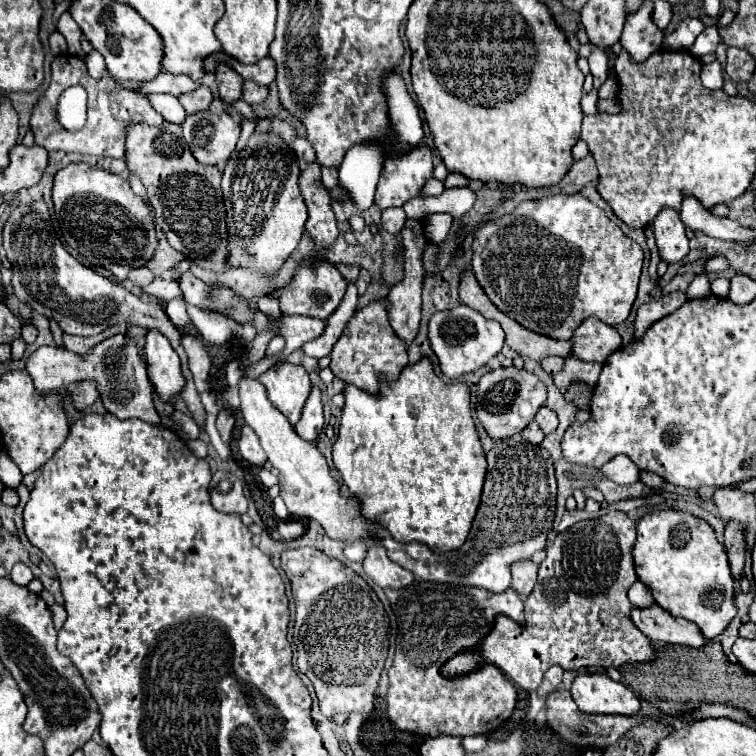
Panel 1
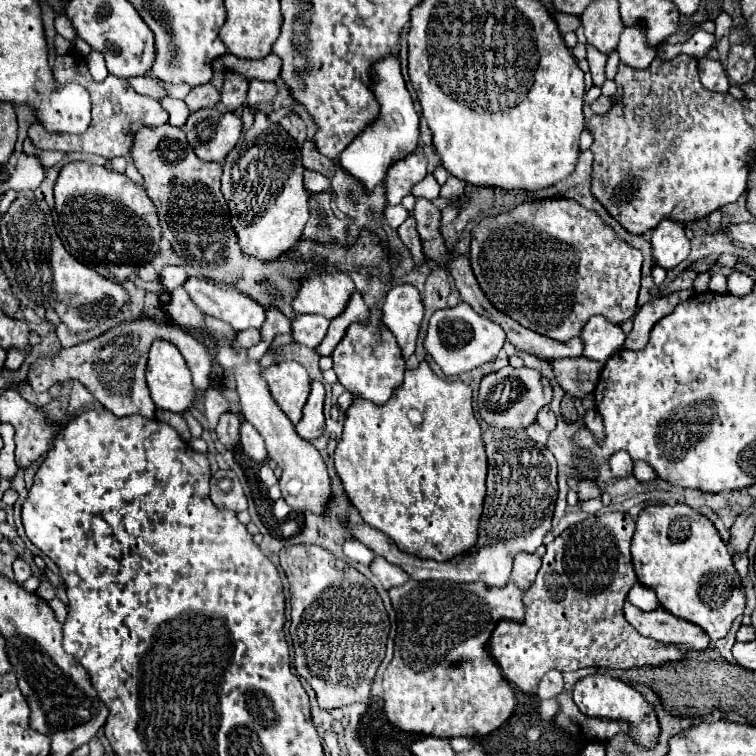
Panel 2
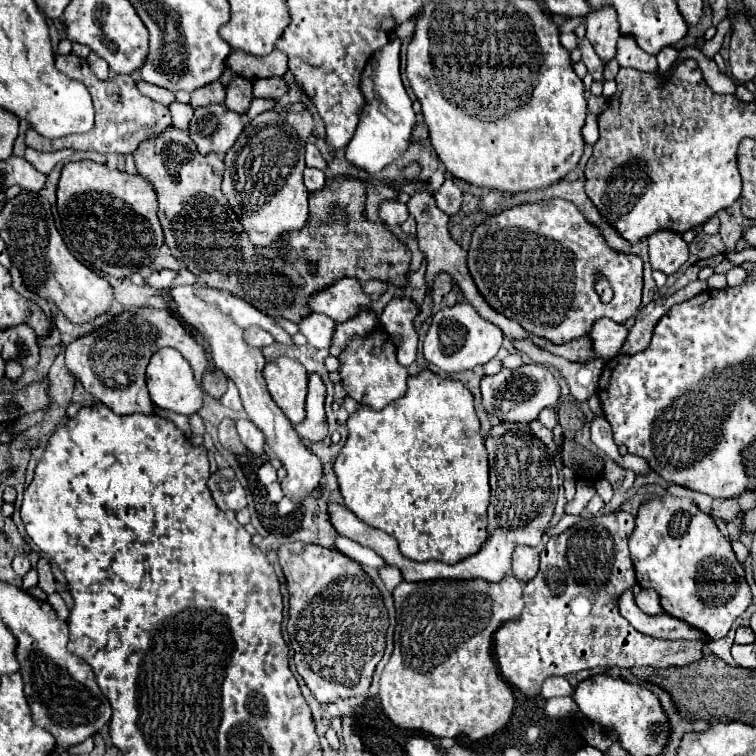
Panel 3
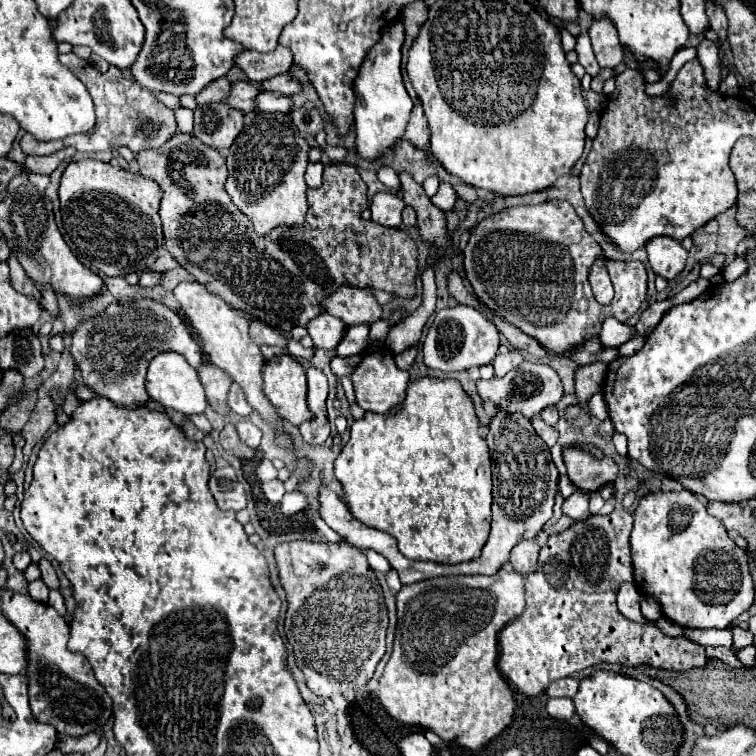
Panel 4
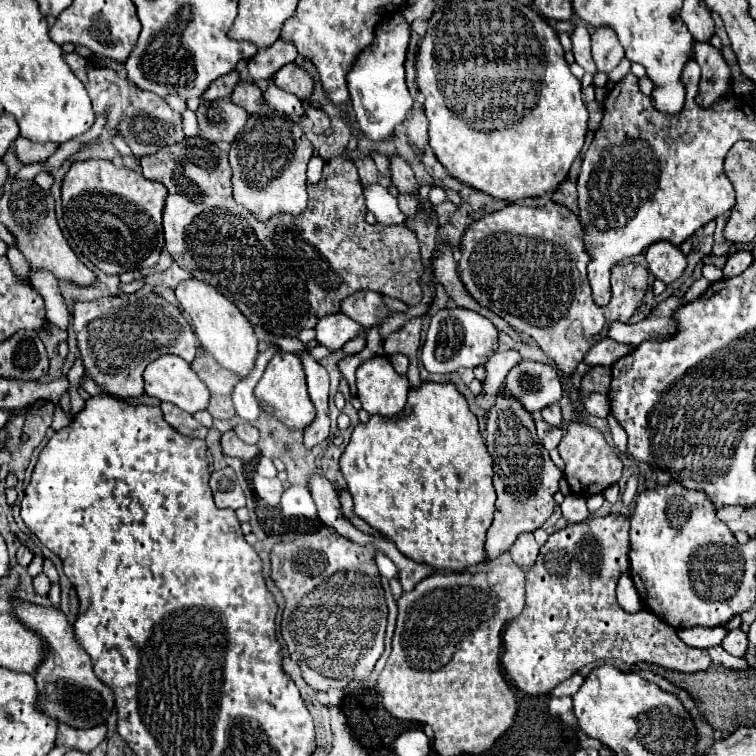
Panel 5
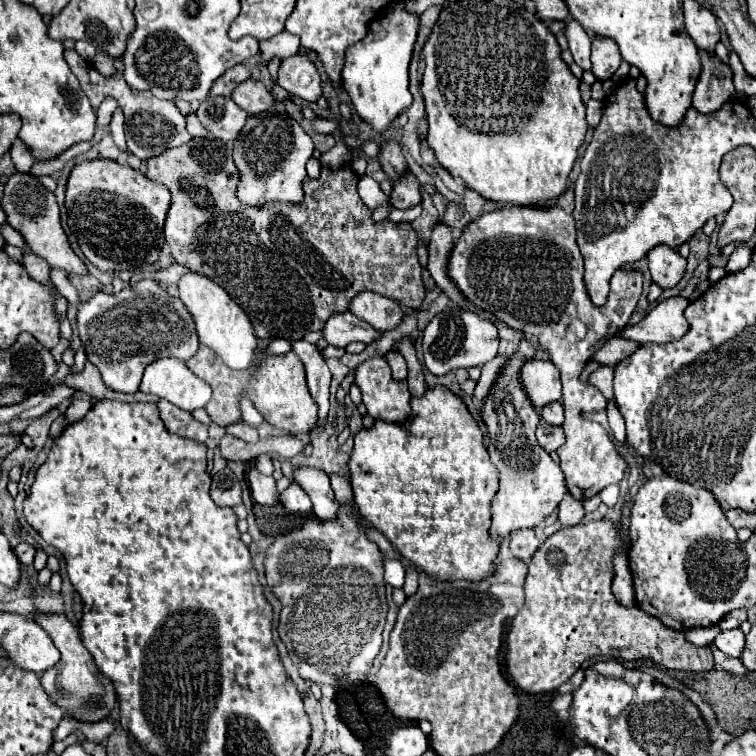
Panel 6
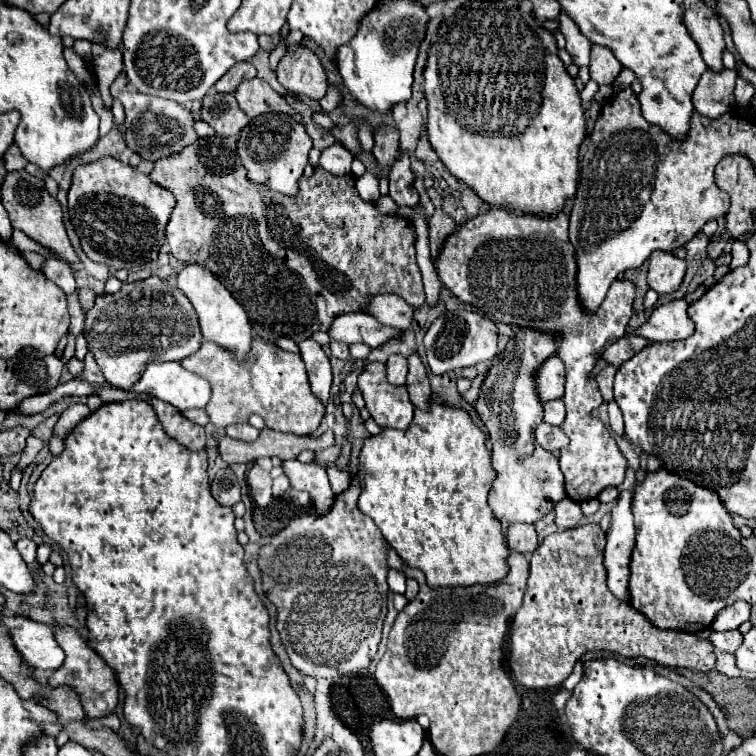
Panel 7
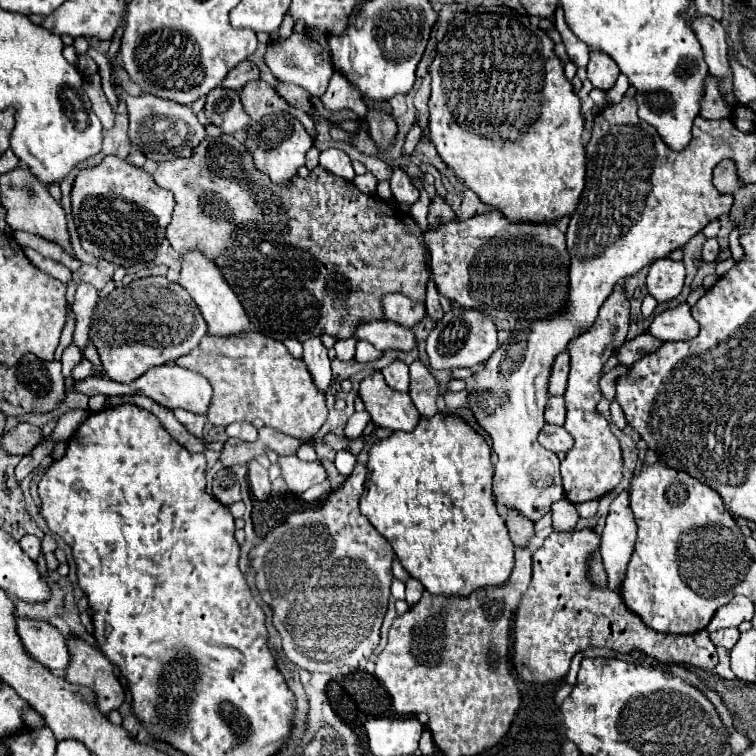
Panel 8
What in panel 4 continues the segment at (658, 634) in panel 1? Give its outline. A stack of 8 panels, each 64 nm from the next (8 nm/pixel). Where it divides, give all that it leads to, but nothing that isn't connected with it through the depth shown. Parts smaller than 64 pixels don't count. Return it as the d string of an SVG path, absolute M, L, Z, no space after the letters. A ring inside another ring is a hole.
M622 584L622 588L618 590L618 610L622 616L626 616L636 624L646 624L646 622L654 624L640 612L640 594L634 584ZM660 616L660 618L656 620L656 624L658 624L658 628L660 628L666 636L682 636L682 634L684 634L684 628L682 628L682 626L676 626L672 620L668 620L668 618L664 618L664 616Z

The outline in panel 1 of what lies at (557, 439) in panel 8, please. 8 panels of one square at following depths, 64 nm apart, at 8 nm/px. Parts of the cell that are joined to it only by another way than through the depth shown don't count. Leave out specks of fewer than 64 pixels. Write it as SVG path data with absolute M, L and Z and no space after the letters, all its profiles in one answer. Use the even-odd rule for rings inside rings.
M530 422L530 424L522 430L522 438L524 438L526 442L530 442L530 444L540 444L542 438L544 438L544 434L540 432L540 428L538 428L536 422Z

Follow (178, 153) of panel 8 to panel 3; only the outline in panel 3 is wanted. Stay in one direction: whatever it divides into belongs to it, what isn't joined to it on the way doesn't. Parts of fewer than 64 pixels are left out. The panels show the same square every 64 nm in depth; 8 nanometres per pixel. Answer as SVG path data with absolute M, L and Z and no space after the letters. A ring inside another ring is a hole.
M66 54L66 56L56 56L56 70L66 74L72 80L82 82L94 100L94 110L96 110L96 124L90 132L86 134L74 134L74 136L66 136L66 138L44 138L40 136L34 128L28 128L26 132L26 146L34 148L34 150L42 150L42 152L54 152L54 150L62 150L62 148L72 148L72 150L92 150L92 152L100 152L100 154L132 154L136 150L136 146L140 144L140 140L144 138L152 138L158 136L164 128L170 126L170 110L160 104L154 102L148 96L142 96L136 88L136 82L132 80L132 76L110 76L108 80L98 80L88 62L84 58L78 58L76 54Z

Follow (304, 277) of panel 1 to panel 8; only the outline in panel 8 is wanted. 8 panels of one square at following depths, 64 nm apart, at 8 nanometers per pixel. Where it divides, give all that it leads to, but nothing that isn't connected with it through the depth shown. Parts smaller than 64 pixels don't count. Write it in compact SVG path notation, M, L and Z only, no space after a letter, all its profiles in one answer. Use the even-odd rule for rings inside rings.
M386 294L382 298L382 312L384 312L384 320L402 324L404 328L412 328L416 322L422 320L426 308L424 302L416 304L414 300L408 300L402 294Z

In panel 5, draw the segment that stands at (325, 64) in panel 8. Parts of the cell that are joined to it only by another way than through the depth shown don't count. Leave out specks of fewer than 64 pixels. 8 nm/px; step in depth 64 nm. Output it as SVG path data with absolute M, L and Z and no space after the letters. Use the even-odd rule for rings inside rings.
M288 64L286 68L282 68L276 76L274 76L274 84L298 98L304 98L312 92L312 78L302 72L300 68L296 68L294 64Z

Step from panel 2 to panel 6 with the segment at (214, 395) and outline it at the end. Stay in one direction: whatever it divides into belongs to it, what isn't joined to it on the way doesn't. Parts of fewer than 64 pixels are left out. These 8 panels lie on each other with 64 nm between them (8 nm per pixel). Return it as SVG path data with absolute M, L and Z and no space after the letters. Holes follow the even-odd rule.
M283 338L272 339L269 343L265 354L266 355L280 355L285 354L291 350L290 341ZM242 396L242 400L240 400L240 410L242 410L242 420L246 420L250 426L258 426L264 420L262 414L252 404L252 400L246 396Z

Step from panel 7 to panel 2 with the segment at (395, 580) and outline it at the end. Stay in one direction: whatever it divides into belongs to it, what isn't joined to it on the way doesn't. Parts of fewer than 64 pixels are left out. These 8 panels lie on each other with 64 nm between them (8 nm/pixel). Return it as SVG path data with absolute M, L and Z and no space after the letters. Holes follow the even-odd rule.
M348 538L346 542L344 542L344 554L352 560L352 562L360 561L360 564L370 564L372 562L372 556L374 556L374 552L368 548L368 546L364 546L362 542L358 542L354 538Z

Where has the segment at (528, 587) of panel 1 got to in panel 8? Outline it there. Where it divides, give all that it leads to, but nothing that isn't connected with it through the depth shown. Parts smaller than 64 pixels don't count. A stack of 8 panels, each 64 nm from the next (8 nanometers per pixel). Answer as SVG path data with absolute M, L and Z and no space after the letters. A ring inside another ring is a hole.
M508 512L506 528L510 532L510 540L516 548L528 548L530 538L534 536L534 522L524 516L516 516L516 512Z

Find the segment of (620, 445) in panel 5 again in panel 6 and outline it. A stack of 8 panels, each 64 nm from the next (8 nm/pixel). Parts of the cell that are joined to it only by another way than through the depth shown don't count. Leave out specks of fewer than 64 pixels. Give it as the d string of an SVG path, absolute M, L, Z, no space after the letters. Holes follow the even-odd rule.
M614 400L608 402L606 414L608 414L608 424L610 424L610 428L612 428L612 434L614 434L616 442L624 444L624 442L626 442L626 426L624 426L624 420L622 420L622 416L620 416Z

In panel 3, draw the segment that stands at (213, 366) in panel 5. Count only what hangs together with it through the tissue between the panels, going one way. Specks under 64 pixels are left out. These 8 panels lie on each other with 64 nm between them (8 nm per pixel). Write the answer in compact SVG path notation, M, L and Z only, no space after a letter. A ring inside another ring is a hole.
M208 370L208 372L204 374L202 388L204 388L204 392L208 392L212 398L220 398L220 396L227 391L227 382L227 376L222 374L220 370Z

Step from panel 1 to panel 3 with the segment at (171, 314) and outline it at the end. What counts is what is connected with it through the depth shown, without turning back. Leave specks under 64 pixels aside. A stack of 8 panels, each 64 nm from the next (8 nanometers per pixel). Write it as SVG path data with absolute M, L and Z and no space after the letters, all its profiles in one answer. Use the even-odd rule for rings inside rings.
M176 286L176 288L170 290L170 296L174 300L176 316L184 324L194 326L204 338L208 338L212 360L214 360L216 368L222 370L238 386L244 412L256 424L256 428L264 432L270 452L286 468L286 478L280 482L284 496L290 498L292 502L300 504L304 498L312 496L320 488L320 482L324 478L324 470L322 470L320 458L306 448L306 444L294 432L292 422L286 418L284 412L280 412L280 408L272 400L272 396L266 388L266 382L262 378L262 368L266 364L262 352L244 342L242 330L236 328L236 324L232 324L232 320L228 320L228 316L220 316L220 312L216 312L216 308L208 308L208 304L200 304L200 300L196 300L196 296L192 292L192 286Z

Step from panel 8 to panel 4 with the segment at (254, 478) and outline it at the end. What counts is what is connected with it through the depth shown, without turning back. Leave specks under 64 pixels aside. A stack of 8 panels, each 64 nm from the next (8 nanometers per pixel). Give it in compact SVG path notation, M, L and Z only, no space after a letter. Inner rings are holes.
M270 480L270 482L264 482L262 484L262 490L264 490L264 496L272 502L272 504L278 504L284 496L284 486L280 480Z

